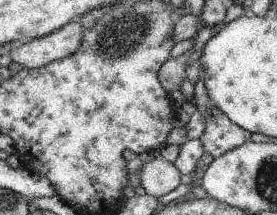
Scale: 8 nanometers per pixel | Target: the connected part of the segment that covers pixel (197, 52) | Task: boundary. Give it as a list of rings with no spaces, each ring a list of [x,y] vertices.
[[[208,27],[206,31],[202,29],[202,31],[198,33],[196,43],[194,43],[190,55],[184,53],[184,55],[180,55],[180,57],[176,57],[176,59],[168,59],[168,61],[158,69],[158,81],[160,81],[160,85],[166,89],[166,93],[172,91],[172,89],[180,89],[178,85],[180,85],[180,81],[184,79],[184,67],[186,67],[186,63],[188,63],[188,61],[192,61],[194,65],[198,63],[198,57],[202,55],[202,49],[204,49],[206,41],[210,41],[210,27]]]

